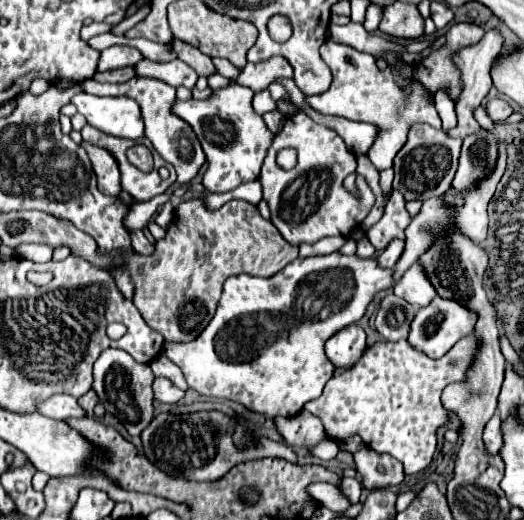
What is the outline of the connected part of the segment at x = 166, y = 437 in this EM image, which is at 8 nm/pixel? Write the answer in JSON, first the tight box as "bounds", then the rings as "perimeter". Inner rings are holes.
{"bounds":[140,410,296,482],"perimeter":[[[216,410],[194,412],[194,414],[160,412],[140,434],[144,456],[158,470],[164,470],[170,476],[180,476],[194,482],[208,482],[208,480],[222,478],[232,466],[248,460],[258,460],[264,456],[280,456],[280,458],[288,458],[290,462],[296,462],[296,454],[292,448],[262,436],[256,436],[258,448],[248,448],[242,452],[236,450],[236,446],[232,446],[232,426],[234,426],[232,416],[226,416]]]}

